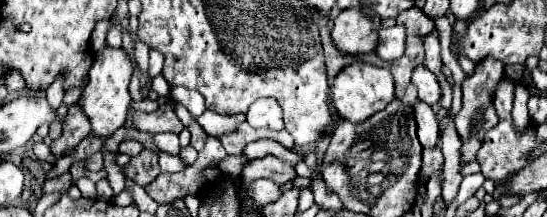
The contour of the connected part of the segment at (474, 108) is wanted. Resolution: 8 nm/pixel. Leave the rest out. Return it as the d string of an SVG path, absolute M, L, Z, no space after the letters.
M485 57L477 67L475 73L471 77L467 77L463 81L463 109L455 115L455 127L461 135L461 161L471 161L475 159L475 153L479 149L479 145L483 143L483 135L497 125L497 113L493 109L491 103L491 93L495 91L495 85L499 83L499 79L503 77L503 63L495 57Z

